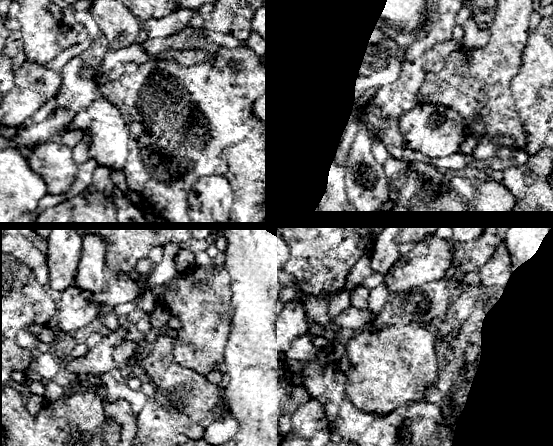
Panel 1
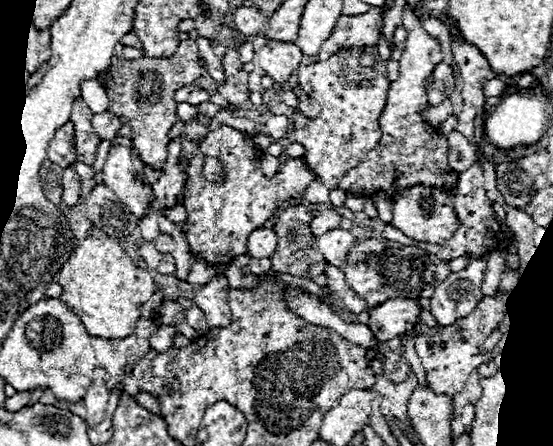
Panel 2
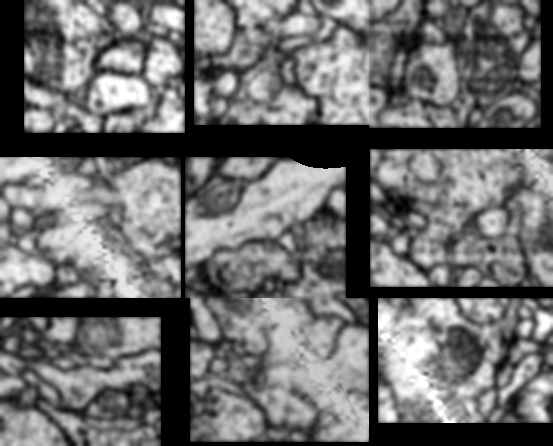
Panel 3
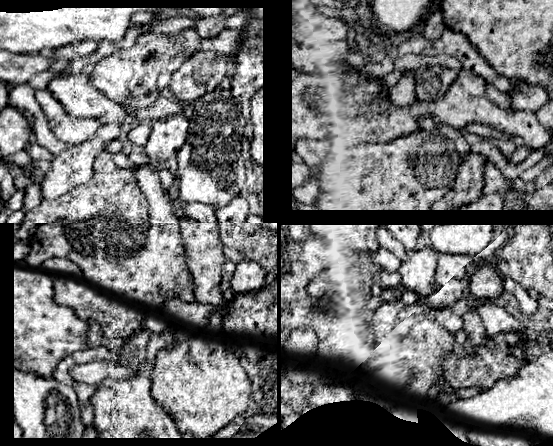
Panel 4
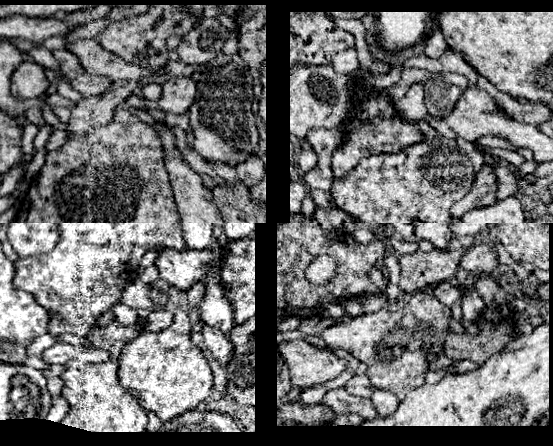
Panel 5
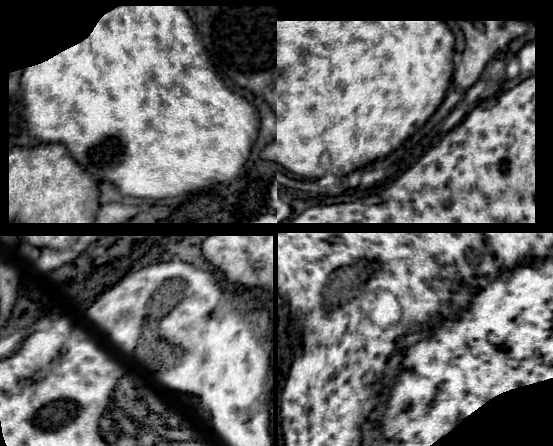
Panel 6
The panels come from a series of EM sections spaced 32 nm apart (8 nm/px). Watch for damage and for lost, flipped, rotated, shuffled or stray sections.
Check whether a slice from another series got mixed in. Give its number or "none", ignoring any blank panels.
6

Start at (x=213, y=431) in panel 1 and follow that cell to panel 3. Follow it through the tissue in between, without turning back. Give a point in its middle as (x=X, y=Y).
(x=338, y=201)

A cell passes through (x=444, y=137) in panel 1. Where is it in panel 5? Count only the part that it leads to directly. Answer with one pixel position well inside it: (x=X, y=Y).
(x=318, y=97)

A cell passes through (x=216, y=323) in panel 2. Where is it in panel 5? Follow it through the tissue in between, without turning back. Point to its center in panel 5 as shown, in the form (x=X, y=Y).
(x=182, y=268)

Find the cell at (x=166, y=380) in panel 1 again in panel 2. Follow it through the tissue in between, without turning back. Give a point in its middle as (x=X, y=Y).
(x=144, y=87)

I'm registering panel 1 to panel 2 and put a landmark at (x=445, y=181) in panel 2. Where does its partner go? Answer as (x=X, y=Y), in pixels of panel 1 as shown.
(x=433, y=90)

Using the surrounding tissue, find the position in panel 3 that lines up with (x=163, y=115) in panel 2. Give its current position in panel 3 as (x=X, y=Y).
(x=5, y=280)

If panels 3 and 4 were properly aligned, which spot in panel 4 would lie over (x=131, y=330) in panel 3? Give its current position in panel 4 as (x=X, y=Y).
(x=401, y=164)

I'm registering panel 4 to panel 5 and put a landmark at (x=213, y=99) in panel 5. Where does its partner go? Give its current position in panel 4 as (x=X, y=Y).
(x=205, y=140)

